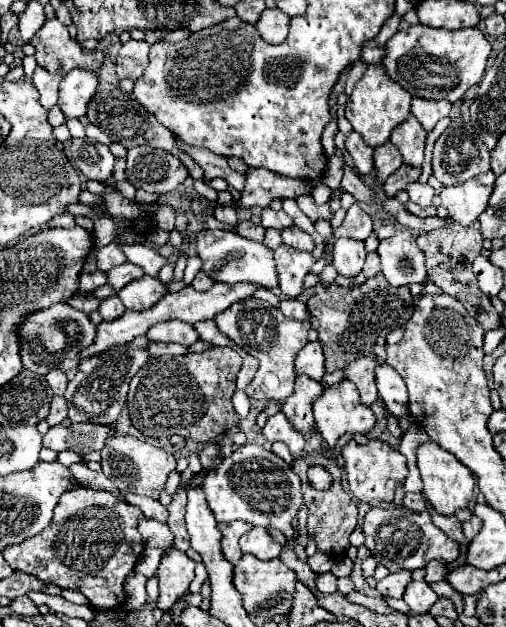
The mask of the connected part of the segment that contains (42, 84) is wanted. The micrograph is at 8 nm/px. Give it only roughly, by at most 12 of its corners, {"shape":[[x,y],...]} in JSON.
{"shape":[[36,67],[32,77],[40,103],[50,109],[58,101],[62,75]]}

